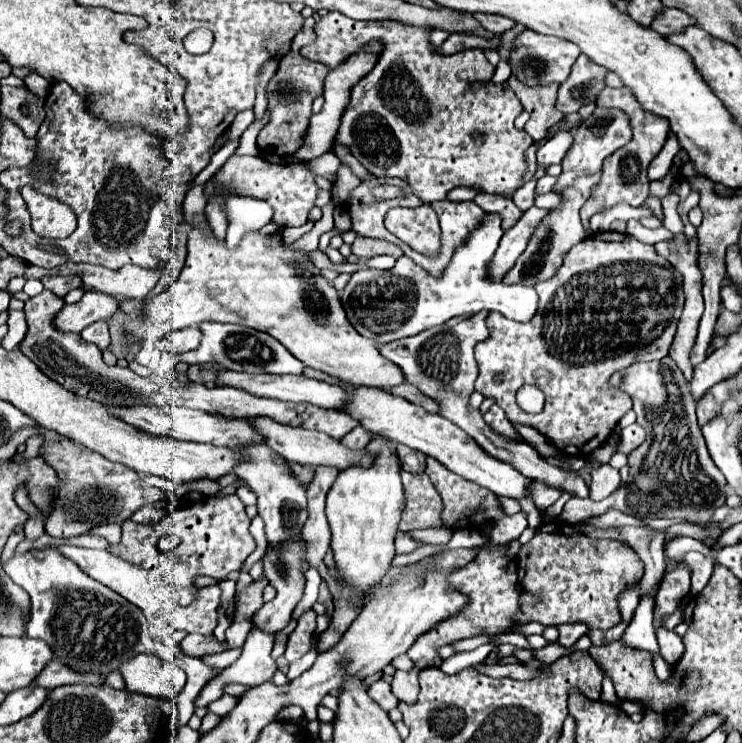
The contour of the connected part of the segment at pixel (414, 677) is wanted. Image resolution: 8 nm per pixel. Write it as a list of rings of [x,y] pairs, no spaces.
[[[413,666],[407,672],[405,670],[397,670],[395,672],[391,688],[393,688],[393,694],[399,700],[405,700],[405,702],[415,702],[417,700],[417,694],[419,694],[419,672],[421,672],[419,666]]]

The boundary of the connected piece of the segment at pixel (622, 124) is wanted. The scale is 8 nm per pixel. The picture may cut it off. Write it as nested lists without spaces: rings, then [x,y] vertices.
[[[597,108],[589,120],[585,120],[579,130],[573,132],[575,134],[575,140],[573,140],[573,146],[569,148],[567,156],[563,158],[561,166],[563,166],[563,172],[561,176],[557,178],[557,184],[553,186],[553,192],[563,192],[567,190],[577,178],[581,176],[591,176],[591,174],[597,174],[601,170],[601,164],[603,164],[603,158],[609,156],[611,152],[615,152],[617,148],[621,148],[629,136],[631,136],[631,128],[629,128],[629,120],[623,112],[615,112],[615,110],[603,110],[603,108]]]

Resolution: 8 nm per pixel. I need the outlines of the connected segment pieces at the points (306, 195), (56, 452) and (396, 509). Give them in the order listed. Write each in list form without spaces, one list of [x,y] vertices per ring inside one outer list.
[[[231,156],[225,166],[207,182],[205,196],[211,202],[215,196],[223,198],[223,212],[227,214],[227,200],[231,196],[245,196],[265,200],[273,208],[273,222],[289,226],[303,226],[307,222],[309,210],[315,206],[319,186],[315,184],[315,172],[309,162],[295,164],[271,164],[261,156]]]
[[[71,440],[43,444],[41,454],[49,458],[49,464],[53,464],[53,468],[57,468],[59,476],[63,478],[63,486],[57,496],[57,508],[45,520],[45,530],[49,536],[69,538],[85,534],[97,524],[123,522],[143,506],[141,478],[131,468],[109,462],[101,454],[91,452]]]
[[[373,434],[371,438],[373,440],[367,444],[365,450],[375,456],[373,464],[369,468],[349,466],[341,470],[327,494],[325,508],[333,534],[331,550],[335,554],[335,564],[343,580],[357,590],[367,590],[369,586],[379,582],[389,570],[395,556],[393,540],[397,534],[403,504],[401,468],[395,442],[381,434]]]

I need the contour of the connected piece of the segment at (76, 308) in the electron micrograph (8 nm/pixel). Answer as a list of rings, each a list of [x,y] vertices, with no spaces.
[[[85,292],[77,304],[65,306],[55,320],[55,326],[65,332],[81,332],[85,326],[107,320],[119,312],[119,300],[103,292]]]

